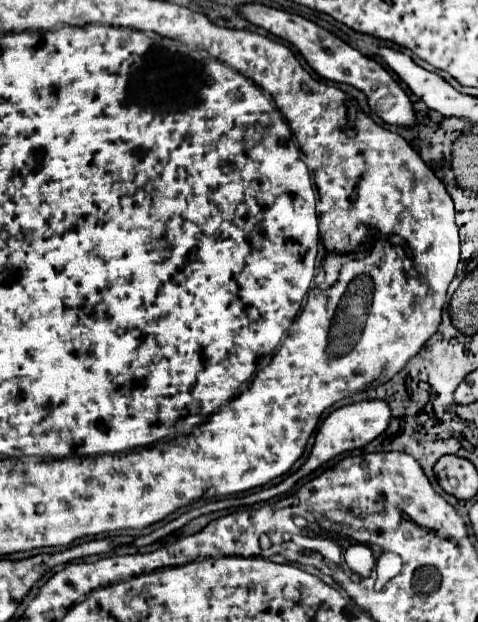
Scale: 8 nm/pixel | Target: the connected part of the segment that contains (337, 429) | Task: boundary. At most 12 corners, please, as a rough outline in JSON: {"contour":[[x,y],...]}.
{"contour":[[385,400],[333,410],[309,460],[283,482],[237,498],[257,504],[287,492],[335,456],[375,440],[391,420]]}

